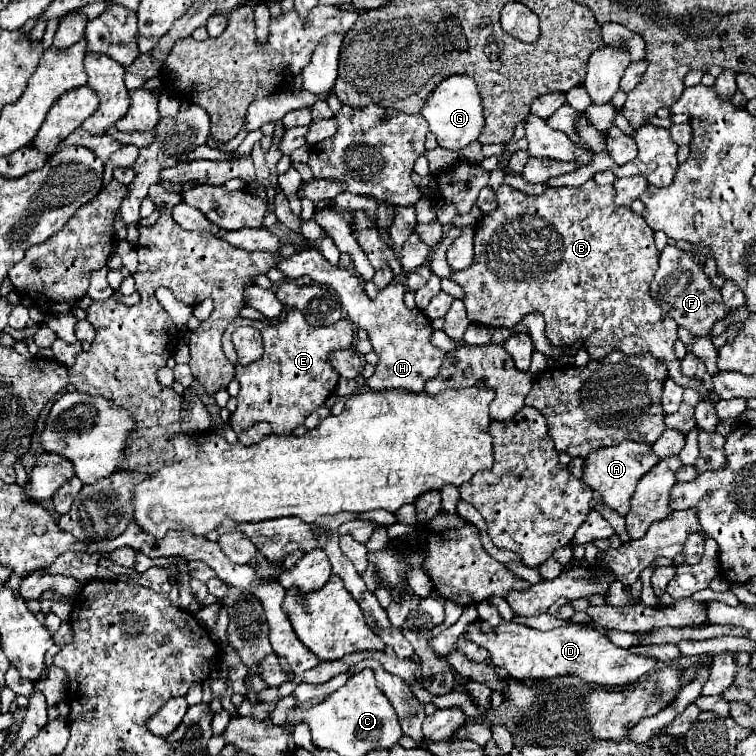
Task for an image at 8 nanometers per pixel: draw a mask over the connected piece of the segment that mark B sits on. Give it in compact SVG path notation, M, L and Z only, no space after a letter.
M590 179L580 187L546 189L540 195L524 195L502 185L496 191L496 197L498 207L486 213L476 225L474 263L452 275L452 281L466 291L464 305L470 323L484 327L512 327L528 313L540 313L546 321L546 339L554 347L568 347L582 341L592 361L600 361L612 351L622 351L626 355L652 353L668 365L670 379L684 389L700 389L708 401L704 383L680 373L680 363L674 355L678 325L654 303L648 291L660 259L660 251L654 245L654 231L642 215L614 203L612 185L598 185Z

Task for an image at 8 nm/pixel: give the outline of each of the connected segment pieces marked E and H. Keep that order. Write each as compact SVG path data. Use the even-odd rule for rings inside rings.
M290 309L286 321L278 325L266 325L264 321L252 321L244 317L236 317L222 335L224 353L236 367L236 379L240 383L238 409L230 417L230 427L240 433L260 421L268 421L272 425L272 435L292 435L292 431L304 423L304 419L334 393L340 375L328 363L328 355L336 349L348 349L354 343L352 323L342 319L330 327L312 327L306 323L298 309ZM250 325L256 327L264 337L264 357L254 361L252 365L238 365L234 361L234 345L232 333L236 327Z
M304 249L290 259L280 259L278 269L288 277L296 279L302 275L310 275L316 283L320 285L330 285L338 297L342 307L346 309L348 319L356 325L362 327L368 333L368 339L378 353L378 365L376 371L370 379L366 379L366 385L374 391L382 389L404 389L412 393L422 393L424 383L432 377L436 377L446 351L438 349L432 345L432 323L422 311L410 311L404 305L404 291L406 287L400 281L390 283L386 289L378 291L376 299L370 299L364 289L360 287L360 279L354 275L354 271L348 271L344 267L334 267L330 265L320 251L316 249Z

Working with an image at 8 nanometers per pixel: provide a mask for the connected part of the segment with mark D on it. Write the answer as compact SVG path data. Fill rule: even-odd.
M474 621L468 625L466 637L480 647L486 647L494 665L504 667L510 677L518 681L540 681L574 675L584 679L586 683L618 689L624 685L634 685L656 671L654 657L644 657L622 649L610 643L608 637L602 635L598 629L588 625L564 625L552 631L536 631L516 623L502 623L500 627L496 627L496 633L482 633L480 623Z

